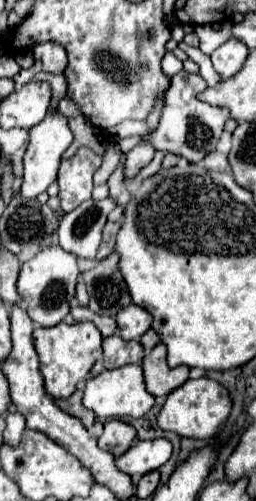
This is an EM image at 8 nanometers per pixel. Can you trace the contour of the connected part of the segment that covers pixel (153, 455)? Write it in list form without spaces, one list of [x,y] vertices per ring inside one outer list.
[[[154,439],[154,441],[138,441],[132,445],[124,455],[116,459],[116,467],[122,473],[142,477],[150,471],[162,467],[172,455],[172,443],[168,439]]]

